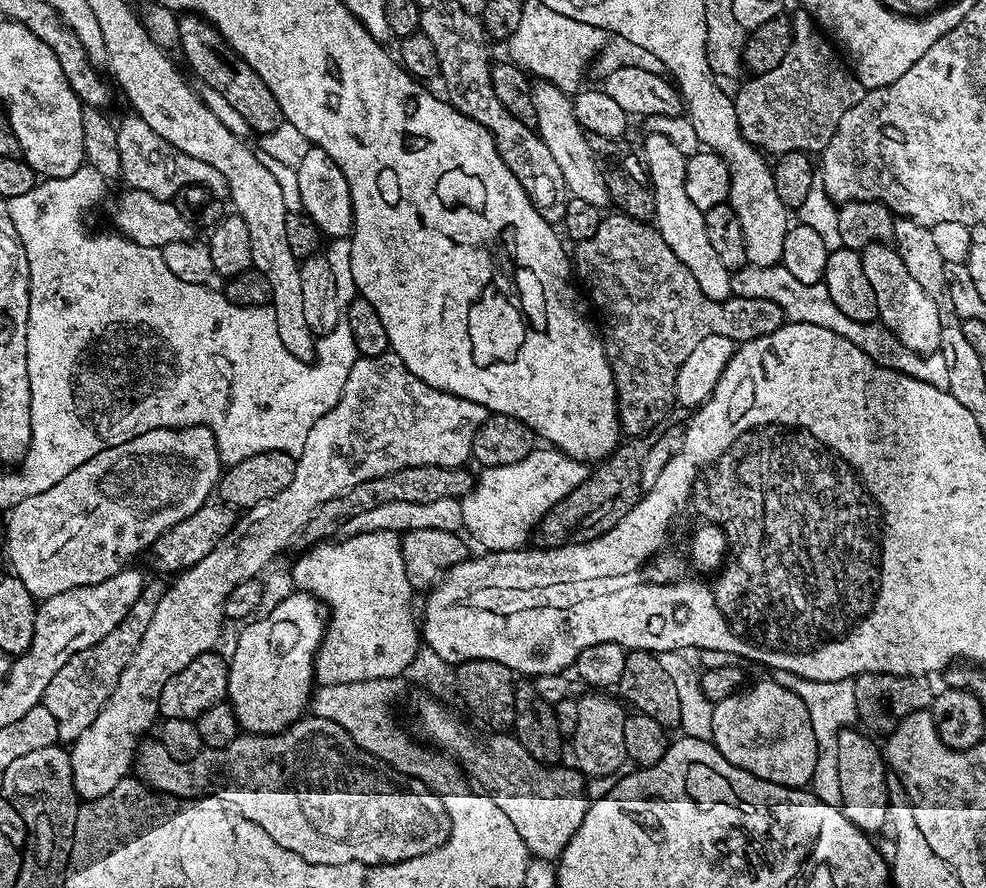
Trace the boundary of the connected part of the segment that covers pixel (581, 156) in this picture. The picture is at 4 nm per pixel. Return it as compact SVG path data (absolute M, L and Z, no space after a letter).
M537 79L530 91L534 100L535 130L546 142L546 150L550 150L554 162L562 169L562 178L566 178L566 186L573 197L590 202L594 207L603 209L609 203L606 182L600 176L596 159L590 150L589 133L584 132L581 117L574 107L574 100L569 93L554 86L549 80Z

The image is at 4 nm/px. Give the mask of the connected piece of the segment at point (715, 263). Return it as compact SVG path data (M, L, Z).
M651 132L645 137L642 155L648 168L648 176L651 178L652 192L655 194L653 215L657 231L662 234L663 241L674 250L678 260L690 270L690 274L708 298L714 301L729 299L732 290L731 273L726 270L711 248L704 214L687 197L685 186L687 156L662 134Z

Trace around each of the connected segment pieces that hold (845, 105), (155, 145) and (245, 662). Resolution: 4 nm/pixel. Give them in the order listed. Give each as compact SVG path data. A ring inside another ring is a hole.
M803 10L797 12L797 16L791 17L792 44L786 50L782 62L768 73L748 78L750 80L741 86L740 93L735 93L734 96L740 133L746 142L750 142L765 154L771 154L771 152L776 152L775 154L823 153L830 138L834 138L834 130L838 130L838 122L842 122L842 114L846 114L846 110L853 108L864 97L866 91L851 67L843 59L840 61L836 57L837 49L833 47L829 37L821 31L816 21Z
M144 134L140 141L121 143L120 157L122 158L120 174L123 183L126 182L128 188L137 188L146 194L154 194L154 198L159 200L172 200L183 188L188 188L191 184L201 184L202 187L209 188L212 194L224 194L228 190L226 178L222 178L222 174L218 174L214 166L206 162L198 162L198 158L184 156L157 136Z
M293 591L293 596L280 600L261 620L245 623L236 640L236 649L228 660L227 703L232 705L237 725L248 734L267 734L288 728L305 715L314 691L316 652L323 641L326 612L315 596Z

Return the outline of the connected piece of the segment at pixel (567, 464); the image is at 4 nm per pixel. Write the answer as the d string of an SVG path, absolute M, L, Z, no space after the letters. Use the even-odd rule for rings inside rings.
M548 446L537 447L522 461L510 466L483 468L477 473L473 489L460 500L463 529L469 531L485 551L516 551L529 541L528 536L553 506L580 486L589 473L585 461L572 459Z

